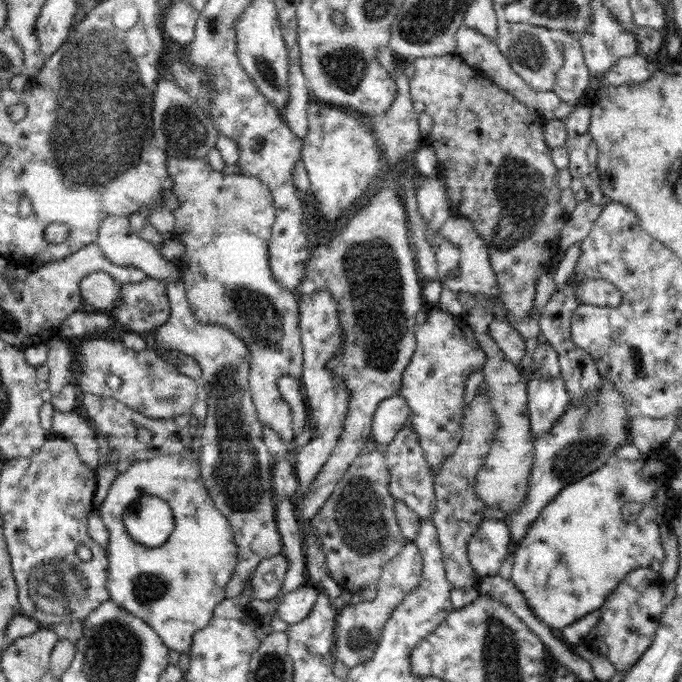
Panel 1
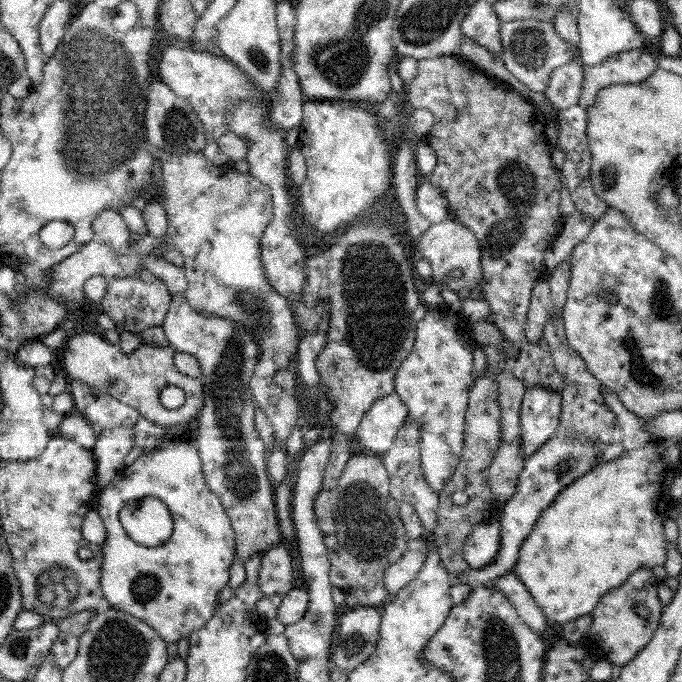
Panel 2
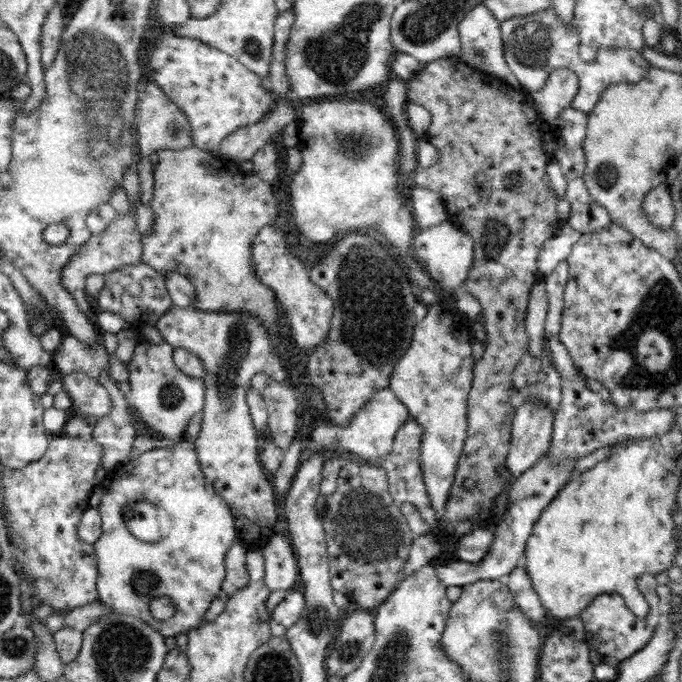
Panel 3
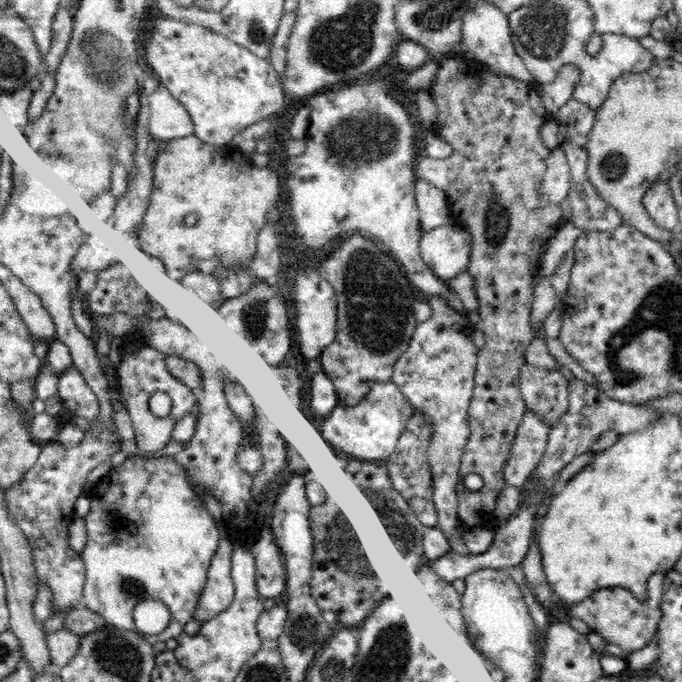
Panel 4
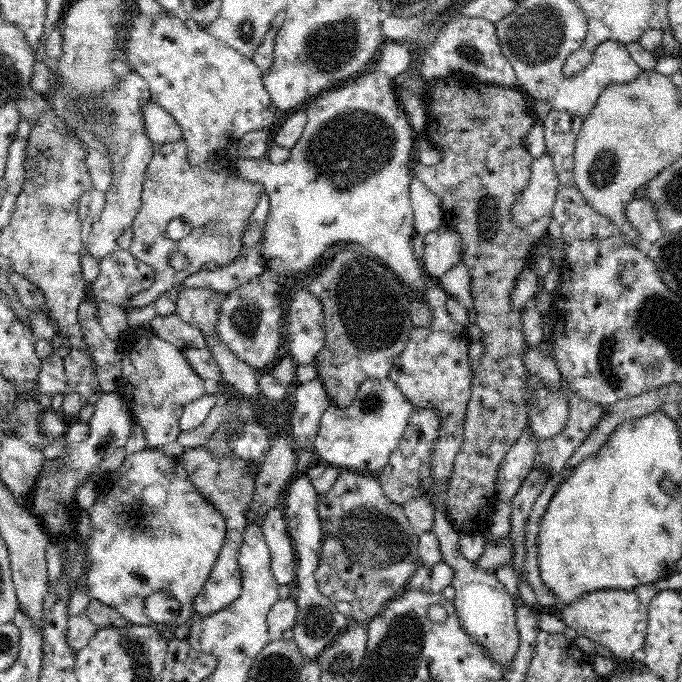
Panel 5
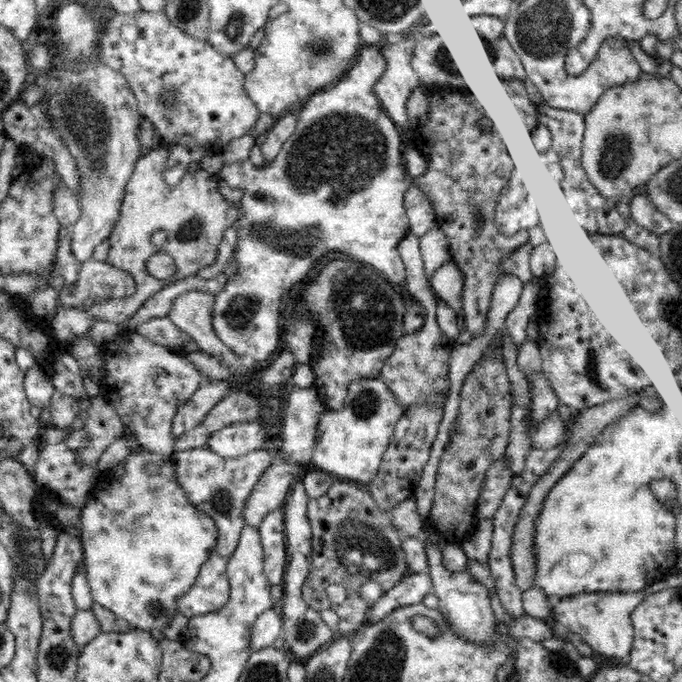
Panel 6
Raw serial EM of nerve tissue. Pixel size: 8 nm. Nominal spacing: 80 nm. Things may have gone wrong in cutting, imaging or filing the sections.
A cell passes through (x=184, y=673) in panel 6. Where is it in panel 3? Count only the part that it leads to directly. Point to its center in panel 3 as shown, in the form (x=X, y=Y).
(x=176, y=672)

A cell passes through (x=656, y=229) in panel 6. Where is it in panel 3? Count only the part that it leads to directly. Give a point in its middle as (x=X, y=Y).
(x=658, y=206)

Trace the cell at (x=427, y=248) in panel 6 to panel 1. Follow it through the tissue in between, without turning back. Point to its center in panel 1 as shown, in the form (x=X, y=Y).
(x=464, y=250)

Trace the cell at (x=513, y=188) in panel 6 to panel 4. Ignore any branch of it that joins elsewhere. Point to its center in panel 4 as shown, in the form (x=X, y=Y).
(x=555, y=189)

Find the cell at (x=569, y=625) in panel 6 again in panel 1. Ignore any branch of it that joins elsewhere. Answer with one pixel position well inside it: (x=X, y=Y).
(x=630, y=617)

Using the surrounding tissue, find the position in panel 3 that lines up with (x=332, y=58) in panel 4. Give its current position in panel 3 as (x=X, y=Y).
(x=324, y=65)

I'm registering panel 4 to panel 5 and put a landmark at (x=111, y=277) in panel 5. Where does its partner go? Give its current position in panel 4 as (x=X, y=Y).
(x=106, y=282)

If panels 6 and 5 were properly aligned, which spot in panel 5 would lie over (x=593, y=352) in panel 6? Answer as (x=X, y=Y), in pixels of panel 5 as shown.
(x=604, y=346)

